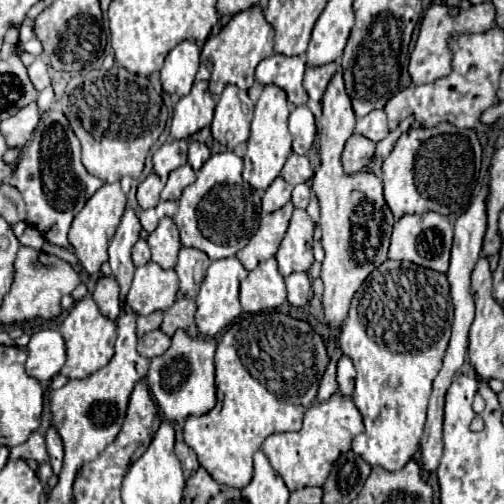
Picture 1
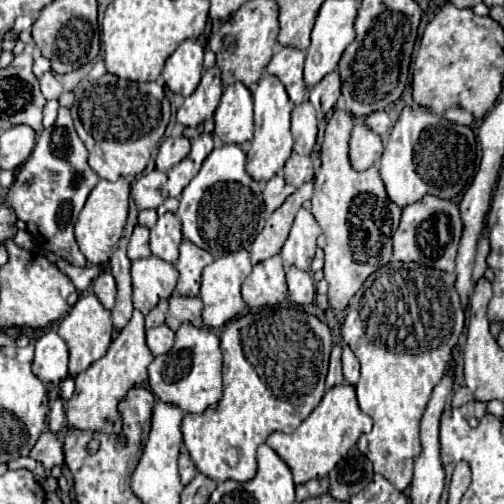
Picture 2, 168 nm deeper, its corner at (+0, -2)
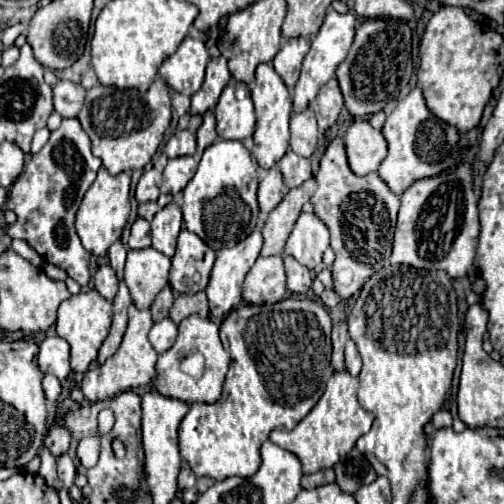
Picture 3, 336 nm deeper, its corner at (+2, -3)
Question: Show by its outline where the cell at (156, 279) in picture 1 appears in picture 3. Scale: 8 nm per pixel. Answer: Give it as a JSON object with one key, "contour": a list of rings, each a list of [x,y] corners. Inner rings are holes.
{"contour":[[[153,247],[127,253],[125,283],[137,309],[151,307],[157,293],[169,283],[169,269],[171,259]]]}

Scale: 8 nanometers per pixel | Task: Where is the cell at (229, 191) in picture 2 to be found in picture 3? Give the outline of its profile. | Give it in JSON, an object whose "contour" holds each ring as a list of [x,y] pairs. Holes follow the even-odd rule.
{"contour":[[[217,141],[209,145],[199,161],[193,179],[183,189],[183,223],[185,229],[203,239],[205,245],[219,251],[223,245],[233,247],[257,227],[257,163],[241,141]]]}

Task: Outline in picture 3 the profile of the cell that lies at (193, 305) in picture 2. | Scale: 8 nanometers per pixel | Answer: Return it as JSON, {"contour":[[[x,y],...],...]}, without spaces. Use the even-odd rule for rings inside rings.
{"contour":[[[203,291],[197,295],[179,295],[169,311],[169,317],[173,323],[181,323],[189,315],[199,315],[199,317],[209,317],[209,307],[207,307],[207,297]]]}

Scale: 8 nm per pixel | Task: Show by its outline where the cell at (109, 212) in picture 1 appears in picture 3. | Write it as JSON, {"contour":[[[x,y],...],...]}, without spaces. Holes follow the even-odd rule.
{"contour":[[[103,167],[97,173],[95,183],[89,187],[89,191],[85,193],[81,207],[77,211],[77,221],[75,221],[75,229],[77,235],[83,243],[83,247],[97,257],[103,257],[107,253],[107,249],[121,237],[123,227],[127,223],[131,205],[129,205],[129,185],[131,185],[131,177],[129,173],[121,173],[111,177]]]}

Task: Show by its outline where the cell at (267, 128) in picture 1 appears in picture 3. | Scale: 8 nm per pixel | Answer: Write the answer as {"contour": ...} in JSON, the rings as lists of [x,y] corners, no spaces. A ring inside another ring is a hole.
{"contour":[[[261,63],[257,67],[251,97],[253,97],[253,105],[255,105],[255,115],[257,115],[257,127],[255,127],[255,135],[253,135],[255,147],[251,149],[251,155],[259,163],[259,167],[271,169],[279,163],[279,159],[289,149],[289,113],[291,113],[291,99],[289,99],[287,87],[285,87],[283,79],[275,73],[271,63]]]}

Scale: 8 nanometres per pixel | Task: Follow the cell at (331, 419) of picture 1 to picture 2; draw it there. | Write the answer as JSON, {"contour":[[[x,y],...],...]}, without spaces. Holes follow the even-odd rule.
{"contour":[[[339,384],[325,392],[319,406],[301,422],[301,426],[295,432],[291,434],[273,432],[267,438],[267,444],[287,462],[287,466],[293,472],[295,484],[303,484],[313,478],[325,478],[341,460],[341,452],[353,448],[359,436],[369,430],[371,430],[371,418],[361,412],[355,398],[355,388]]]}

